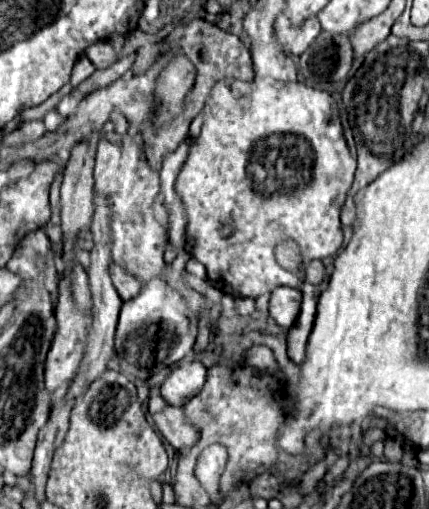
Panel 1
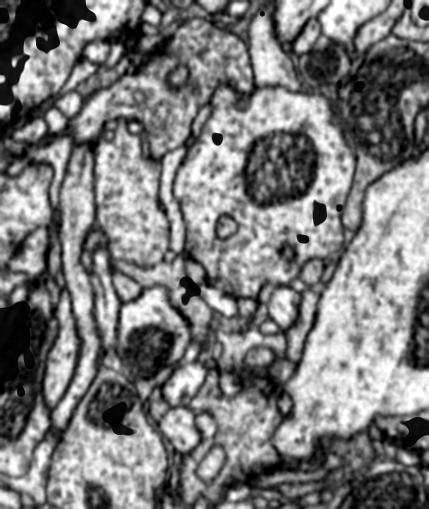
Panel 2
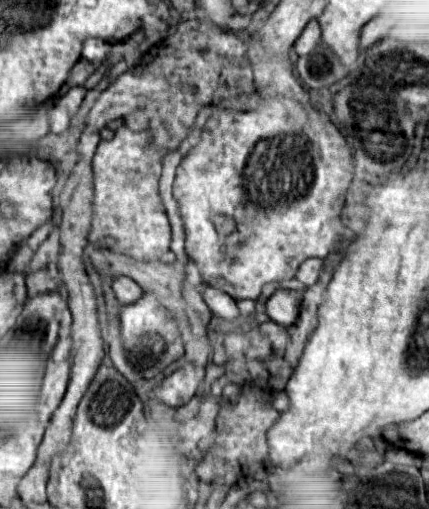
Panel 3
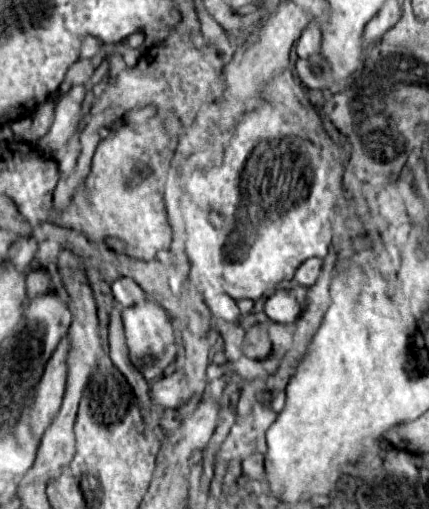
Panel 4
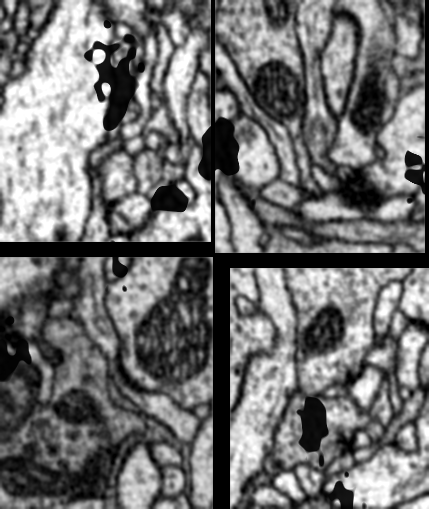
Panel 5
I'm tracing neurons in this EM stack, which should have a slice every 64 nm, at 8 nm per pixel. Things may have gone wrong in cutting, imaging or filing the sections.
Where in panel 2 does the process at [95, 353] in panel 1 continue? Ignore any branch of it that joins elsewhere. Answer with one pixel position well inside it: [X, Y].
[106, 313]

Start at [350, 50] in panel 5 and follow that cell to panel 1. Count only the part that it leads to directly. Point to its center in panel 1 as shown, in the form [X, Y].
[64, 359]

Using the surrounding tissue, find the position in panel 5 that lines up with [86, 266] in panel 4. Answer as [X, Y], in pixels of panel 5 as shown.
[331, 209]

